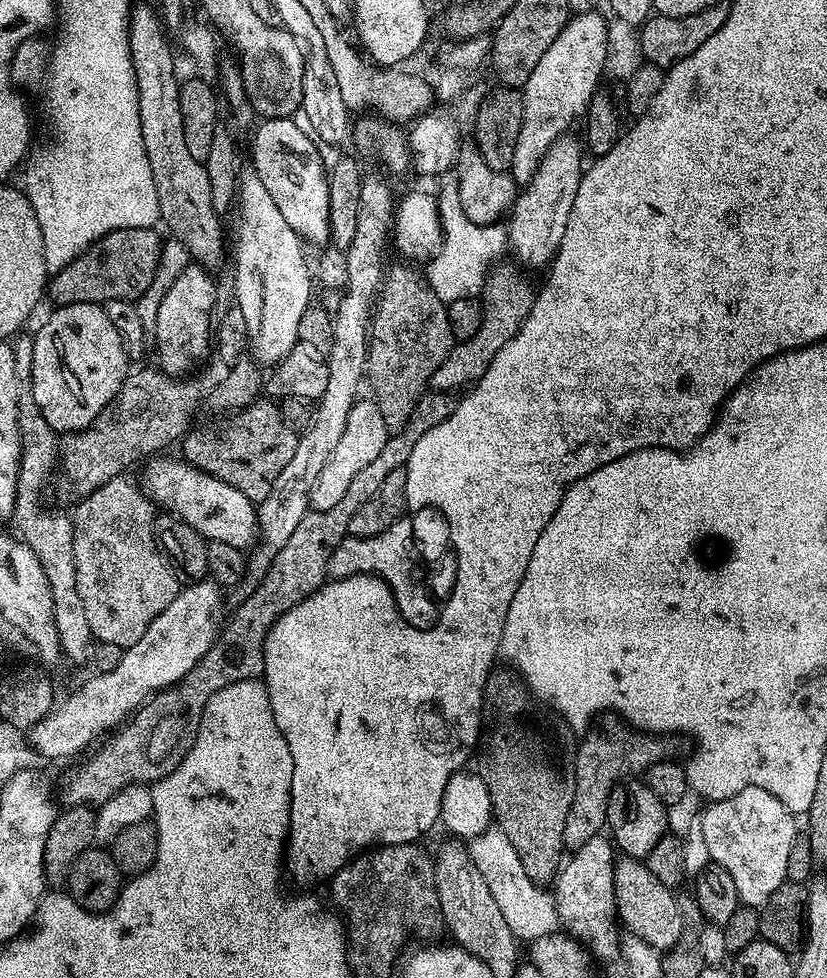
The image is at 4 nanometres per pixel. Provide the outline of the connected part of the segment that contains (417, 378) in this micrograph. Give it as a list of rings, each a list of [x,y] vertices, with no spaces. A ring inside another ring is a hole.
[[[399,263],[389,272],[387,269],[383,277],[379,300],[370,319],[366,361],[366,380],[372,383],[371,395],[389,433],[400,432],[406,426],[414,406],[432,383],[434,370],[442,366],[454,343],[448,304],[439,300],[425,277],[412,269],[415,267]]]

